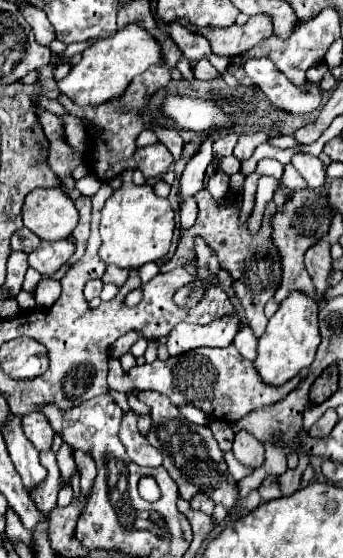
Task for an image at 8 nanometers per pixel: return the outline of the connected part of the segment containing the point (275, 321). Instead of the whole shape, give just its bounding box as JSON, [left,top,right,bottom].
[254,292,318,386]

